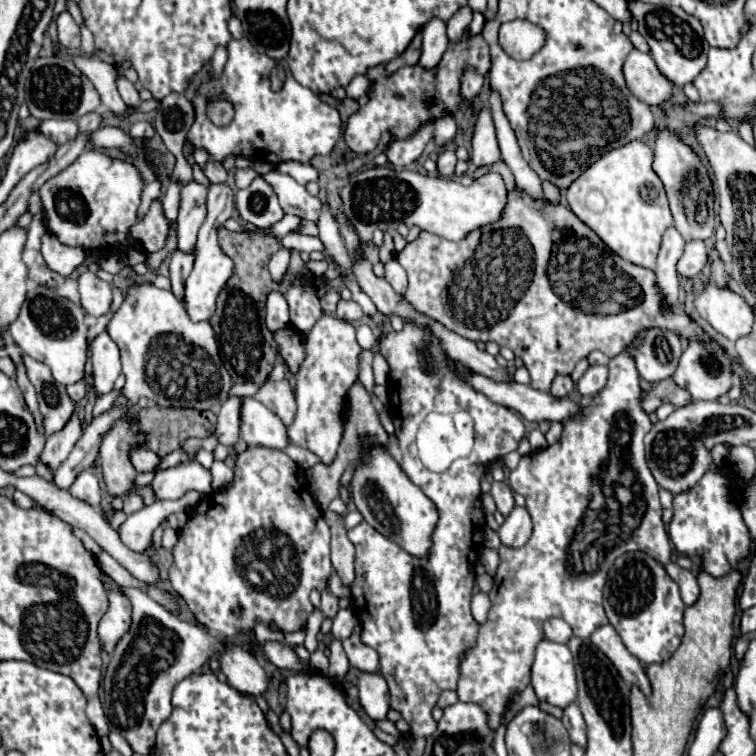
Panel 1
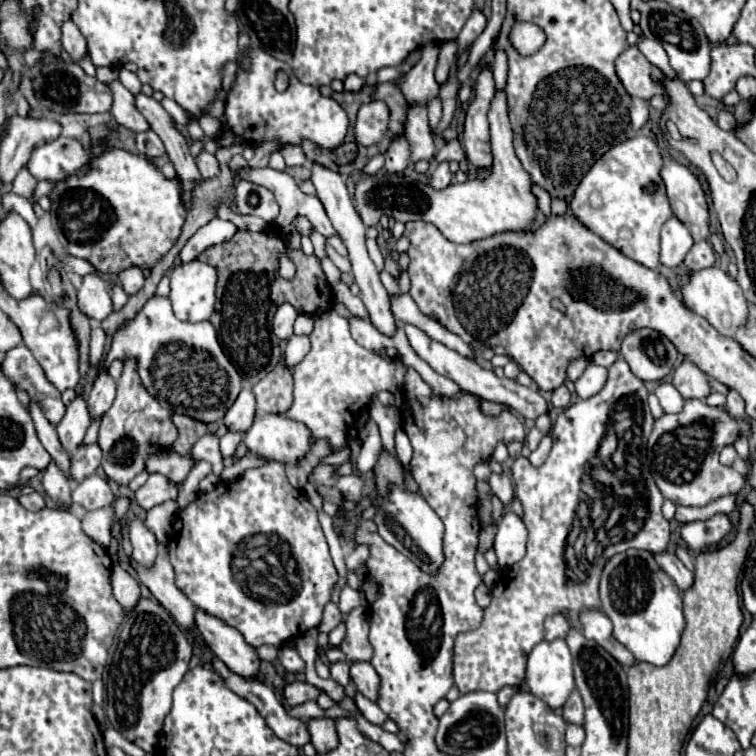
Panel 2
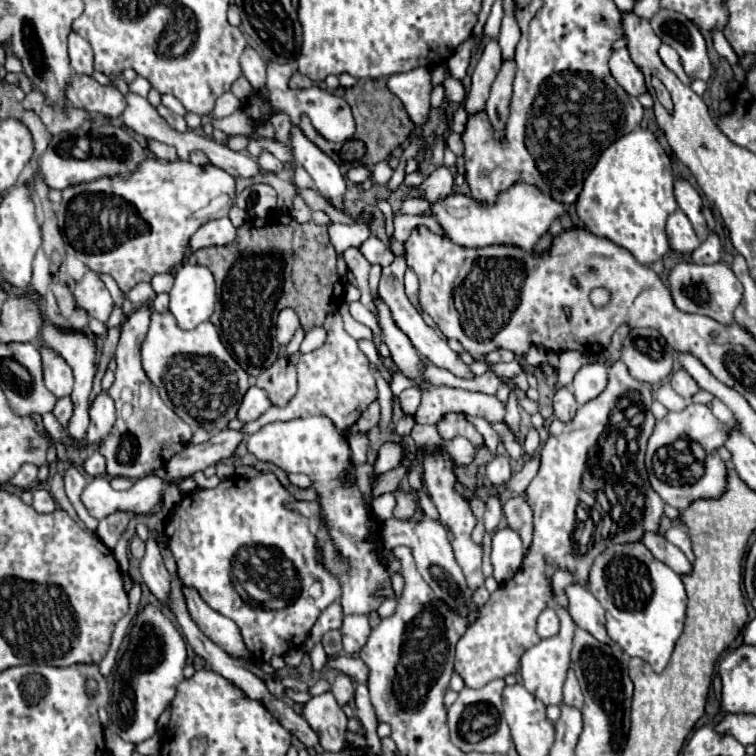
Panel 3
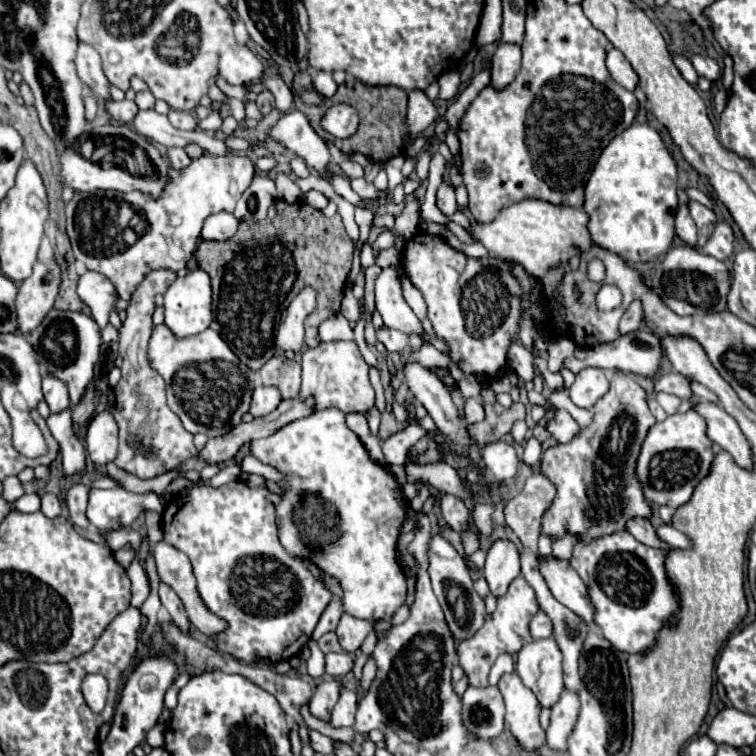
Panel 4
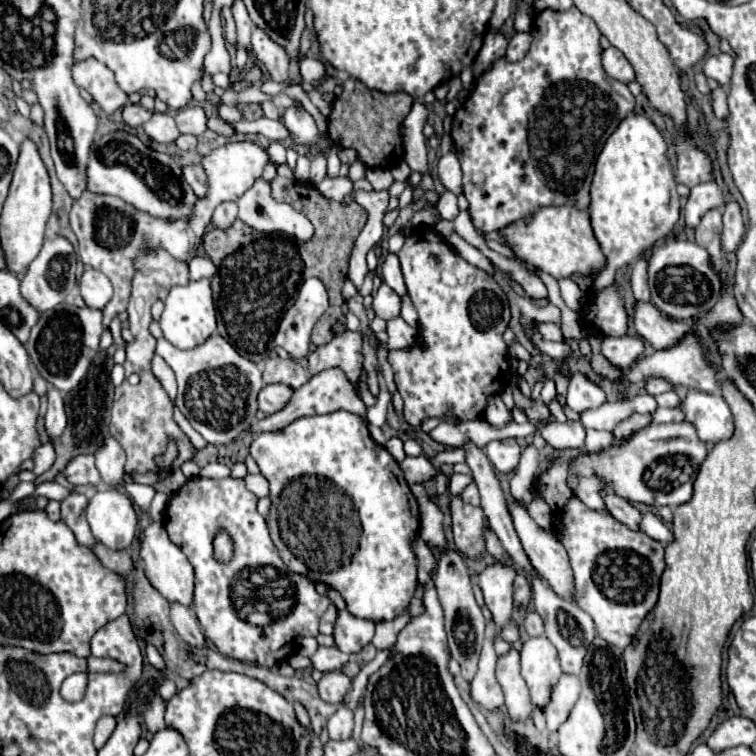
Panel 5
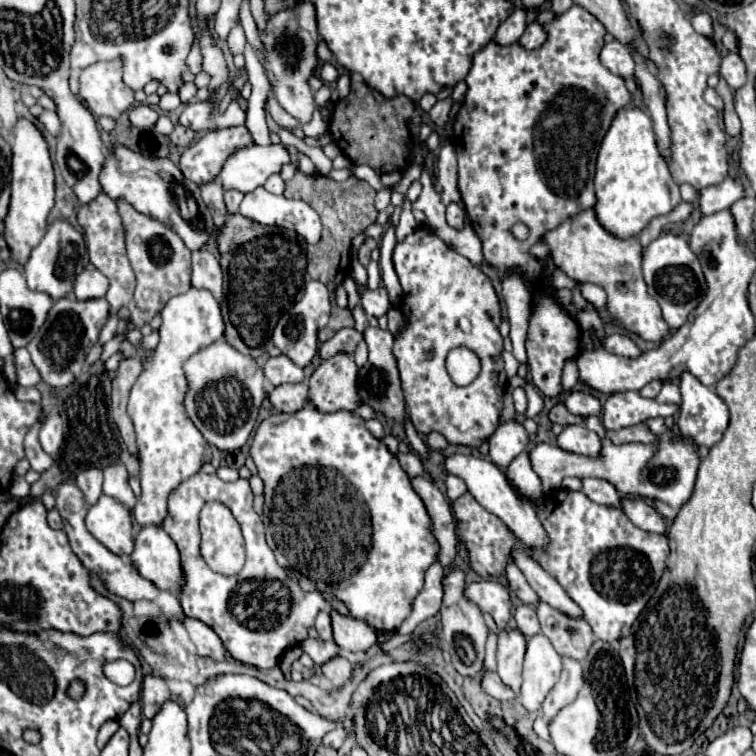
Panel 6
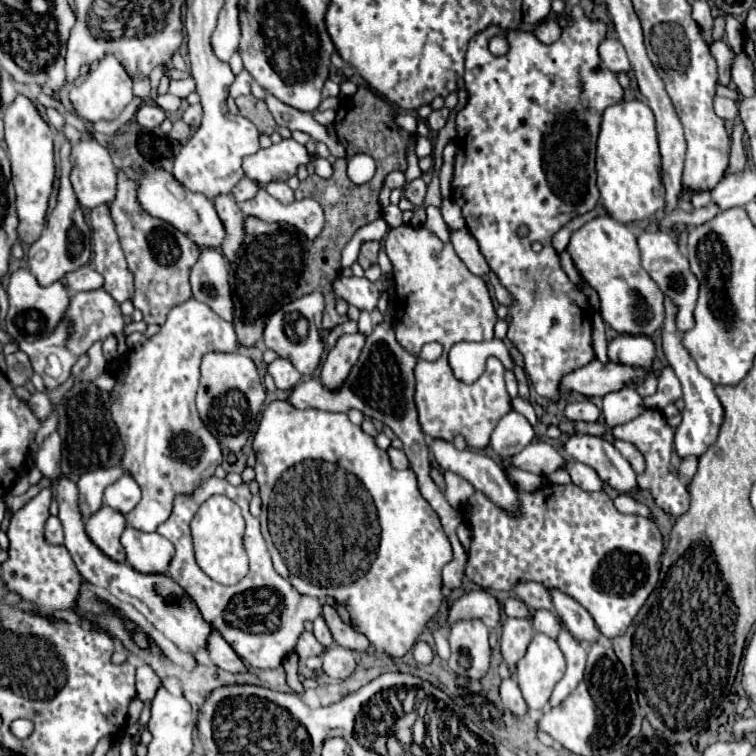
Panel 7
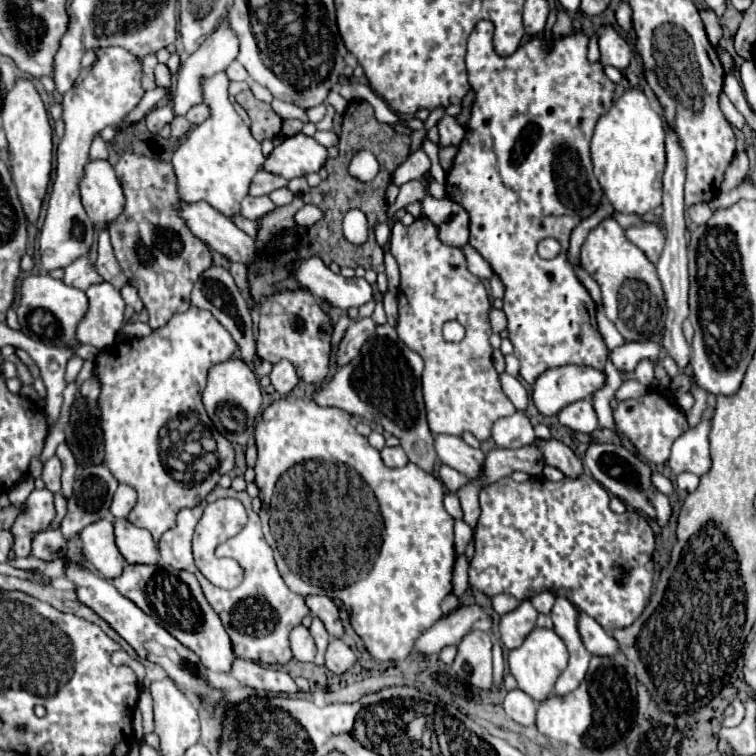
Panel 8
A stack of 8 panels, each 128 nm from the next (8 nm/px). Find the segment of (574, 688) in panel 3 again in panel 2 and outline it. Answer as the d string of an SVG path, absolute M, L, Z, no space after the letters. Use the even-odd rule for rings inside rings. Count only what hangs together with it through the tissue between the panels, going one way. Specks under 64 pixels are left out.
M574 690L574 692L570 694L570 698L568 698L568 702L564 704L562 710L564 710L562 718L564 718L568 724L578 724L578 726L582 726L582 722L584 722L584 704L582 704L582 698L580 698L578 690Z

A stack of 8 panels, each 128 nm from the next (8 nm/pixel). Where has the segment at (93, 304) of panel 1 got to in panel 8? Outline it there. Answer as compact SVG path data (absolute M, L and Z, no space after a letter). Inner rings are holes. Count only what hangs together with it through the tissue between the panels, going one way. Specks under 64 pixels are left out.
M84 256L84 258L78 258L76 262L72 262L70 266L64 268L64 282L68 286L74 286L78 290L86 290L90 288L92 284L100 284L104 282L100 278L100 274L94 270L94 266L90 264L90 260Z

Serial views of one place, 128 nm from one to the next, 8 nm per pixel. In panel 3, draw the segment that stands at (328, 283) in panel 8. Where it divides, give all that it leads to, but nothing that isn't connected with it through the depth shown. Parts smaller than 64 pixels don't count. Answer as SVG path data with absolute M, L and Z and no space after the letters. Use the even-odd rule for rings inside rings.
M396 254L394 262L392 262L388 268L382 268L380 286L378 286L378 294L380 294L380 298L384 298L384 302L388 304L394 322L396 322L398 328L410 338L410 342L412 342L412 346L418 350L418 354L424 356L430 364L434 364L434 366L438 366L438 368L444 368L444 370L452 372L452 374L458 376L458 378L474 378L470 366L464 364L462 358L446 344L446 338L444 338L444 336L438 336L438 334L422 320L420 312L418 312L418 310L412 306L412 302L408 300L408 296L406 296L406 292L404 292L404 272L406 272L406 258L404 258L404 254Z

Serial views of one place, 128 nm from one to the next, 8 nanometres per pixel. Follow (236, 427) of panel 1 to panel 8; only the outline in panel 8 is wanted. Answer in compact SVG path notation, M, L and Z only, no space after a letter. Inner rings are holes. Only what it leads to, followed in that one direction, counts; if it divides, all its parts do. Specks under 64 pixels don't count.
M390 324L376 326L374 336L362 346L360 356L354 358L348 366L338 368L338 372L322 386L312 392L312 400L318 406L340 408L352 416L360 416L364 420L374 420L384 430L394 434L400 440L408 460L418 468L432 472L436 464L434 452L434 436L428 430L424 400L422 400L422 358L400 342L396 328ZM458 556L454 564L454 574L452 574L452 594L462 596L468 588L468 560L466 556Z

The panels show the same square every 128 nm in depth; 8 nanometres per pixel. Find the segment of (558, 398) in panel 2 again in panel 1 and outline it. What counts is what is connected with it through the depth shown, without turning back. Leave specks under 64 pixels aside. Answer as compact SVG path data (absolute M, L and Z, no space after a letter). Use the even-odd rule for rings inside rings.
M556 376L552 382L550 394L556 396L556 398L564 398L572 390L574 390L574 382L572 382L570 376Z

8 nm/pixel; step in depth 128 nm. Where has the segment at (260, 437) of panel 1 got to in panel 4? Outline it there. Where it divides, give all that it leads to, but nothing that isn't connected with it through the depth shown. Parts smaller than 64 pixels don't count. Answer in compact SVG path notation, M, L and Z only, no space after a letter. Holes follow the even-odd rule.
M336 408L320 410L282 426L276 434L252 440L252 456L278 468L286 476L286 494L276 506L280 542L292 556L316 562L320 570L338 578L344 590L344 610L354 618L390 620L406 600L406 578L396 560L396 542L406 514L406 500L390 472L370 460L364 444L346 428Z

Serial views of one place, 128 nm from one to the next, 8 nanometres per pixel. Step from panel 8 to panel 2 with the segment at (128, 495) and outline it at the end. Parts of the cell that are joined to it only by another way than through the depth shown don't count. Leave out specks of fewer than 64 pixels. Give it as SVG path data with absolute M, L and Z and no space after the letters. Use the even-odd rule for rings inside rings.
M106 368L98 370L98 378L88 396L88 412L92 418L100 418L108 406L112 406L112 398L116 396L116 380L108 374Z

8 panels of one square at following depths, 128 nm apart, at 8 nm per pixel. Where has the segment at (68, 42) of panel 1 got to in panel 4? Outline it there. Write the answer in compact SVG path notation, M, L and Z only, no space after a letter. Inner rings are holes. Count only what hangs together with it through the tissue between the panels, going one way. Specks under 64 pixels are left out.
M84 42L78 44L76 72L78 72L78 78L80 78L94 94L98 94L102 100L110 98L108 78L104 76L102 66L100 66L100 54L96 54L96 50L94 50L90 44L84 44Z

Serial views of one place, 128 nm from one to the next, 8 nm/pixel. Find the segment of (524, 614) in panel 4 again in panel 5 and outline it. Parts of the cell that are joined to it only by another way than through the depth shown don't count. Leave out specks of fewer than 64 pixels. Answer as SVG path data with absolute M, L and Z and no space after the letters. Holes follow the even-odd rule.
M518 574L514 579L514 602L516 606L522 610L528 606L532 598L532 590L530 590L530 582L524 574ZM510 620L506 626L502 626L502 630L500 630L500 634L498 634L502 640L506 640L508 644L514 644L518 638L520 638L520 630L518 630L518 626Z

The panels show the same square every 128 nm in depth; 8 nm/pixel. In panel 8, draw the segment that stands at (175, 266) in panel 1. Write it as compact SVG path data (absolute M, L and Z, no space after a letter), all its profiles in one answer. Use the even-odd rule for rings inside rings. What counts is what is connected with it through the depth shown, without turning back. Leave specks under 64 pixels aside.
M258 170L252 178L252 184L250 184L250 190L248 194L250 196L264 196L264 194L270 194L272 190L276 188L284 188L288 182L284 182L284 178L276 178L274 174L268 174L264 170Z

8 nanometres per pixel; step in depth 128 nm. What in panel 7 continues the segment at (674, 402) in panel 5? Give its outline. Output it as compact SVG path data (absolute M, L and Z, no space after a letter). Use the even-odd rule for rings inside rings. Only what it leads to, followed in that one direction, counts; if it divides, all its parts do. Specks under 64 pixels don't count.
M670 366L662 368L660 374L658 374L658 390L656 394L644 398L644 404L648 408L654 408L654 410L662 410L664 406L668 406L670 402L676 402L678 398L682 398L682 386L680 386L680 380L676 378L674 370Z

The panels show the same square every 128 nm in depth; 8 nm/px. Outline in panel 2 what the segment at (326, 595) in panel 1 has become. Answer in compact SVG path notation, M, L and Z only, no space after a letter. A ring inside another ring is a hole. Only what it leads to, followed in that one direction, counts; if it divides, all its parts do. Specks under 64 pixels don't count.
M328 602L326 608L324 608L324 618L322 618L320 626L318 626L320 632L330 632L330 630L334 630L340 622L342 622L342 614L340 614L338 606L336 606L334 602Z

